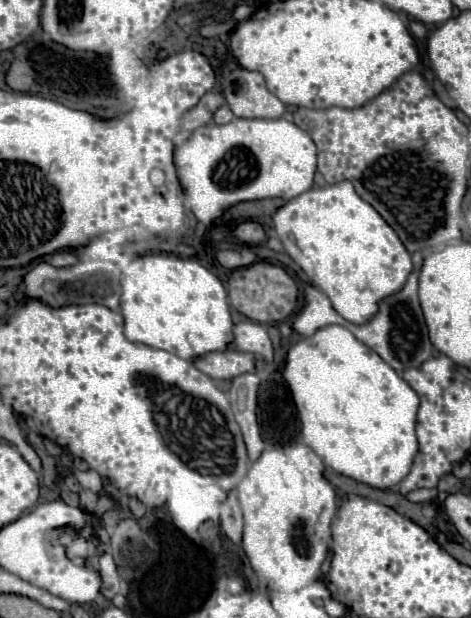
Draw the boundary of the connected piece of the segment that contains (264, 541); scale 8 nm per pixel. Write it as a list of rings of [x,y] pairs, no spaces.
[[[295,444],[291,450],[269,448],[263,450],[261,456],[251,462],[249,474],[237,486],[237,498],[243,510],[243,550],[255,570],[255,574],[277,588],[303,588],[311,580],[317,578],[323,560],[327,558],[331,520],[337,508],[337,494],[331,482],[325,478],[325,464],[321,458],[305,444]]]

